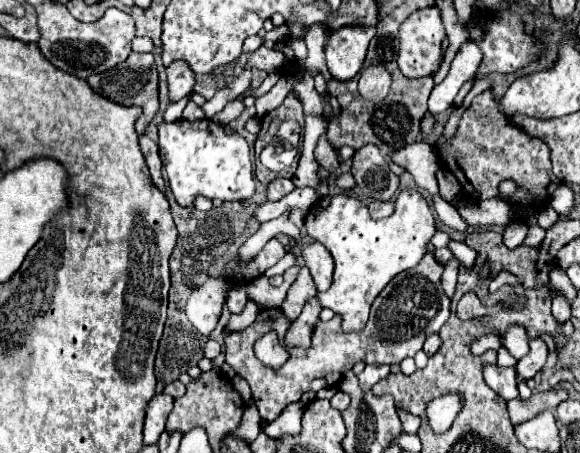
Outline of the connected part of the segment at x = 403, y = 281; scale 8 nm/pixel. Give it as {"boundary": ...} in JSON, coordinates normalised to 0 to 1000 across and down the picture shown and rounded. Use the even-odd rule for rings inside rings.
{"boundary":[[[738,556],[717,592],[676,614],[669,631],[648,653],[638,706],[624,728],[590,733],[586,698],[576,698],[569,711],[548,711],[538,764],[531,773],[503,768],[503,790],[497,790],[497,799],[483,817],[452,808],[438,781],[438,759],[445,746],[471,728],[478,735],[481,755],[488,759],[490,735],[495,733],[500,711],[483,689],[483,680],[452,684],[434,720],[414,733],[400,733],[390,746],[390,799],[403,812],[407,826],[424,834],[424,843],[434,857],[434,874],[448,905],[448,918],[469,932],[497,892],[514,887],[524,865],[548,865],[555,852],[576,852],[579,843],[586,843],[593,821],[607,817],[614,799],[672,808],[690,804],[697,790],[714,786],[721,773],[728,773],[728,759],[741,733],[741,711],[745,737],[755,737],[776,702],[776,662],[759,631],[759,609],[762,583],[748,570],[748,556]]]}

